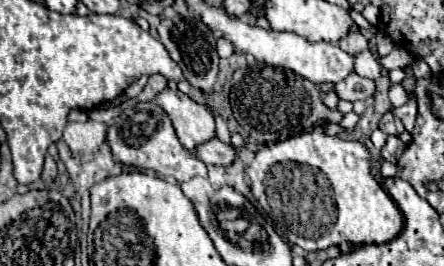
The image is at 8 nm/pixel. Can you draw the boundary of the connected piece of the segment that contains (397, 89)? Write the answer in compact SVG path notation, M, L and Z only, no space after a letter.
M390 85L388 95L390 95L390 101L392 101L392 105L394 105L394 107L400 107L400 105L404 105L404 103L408 101L406 91L402 89L402 85Z

